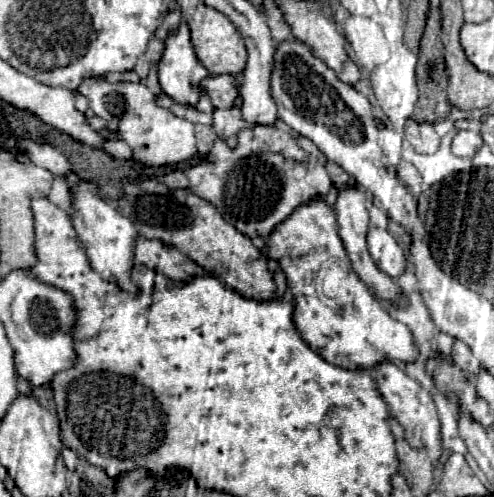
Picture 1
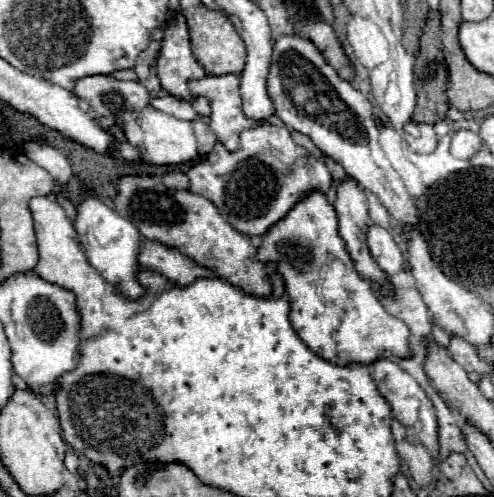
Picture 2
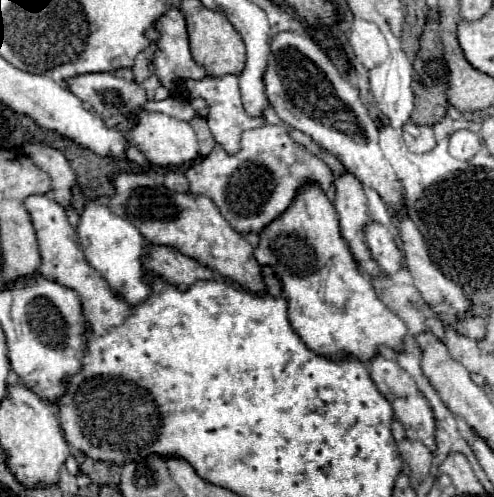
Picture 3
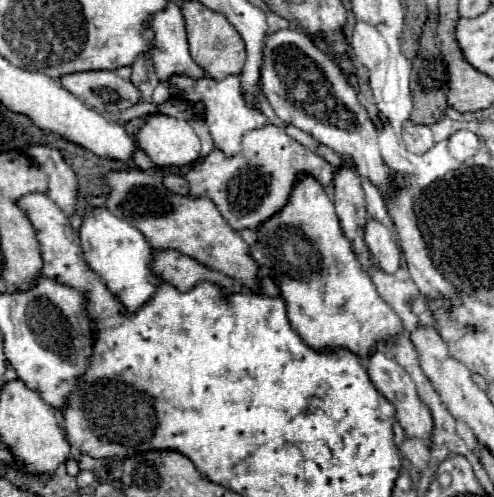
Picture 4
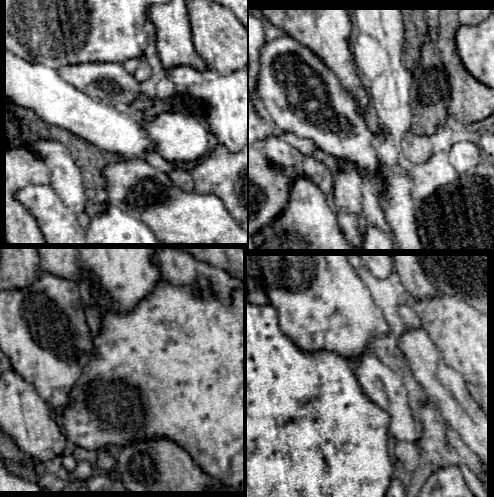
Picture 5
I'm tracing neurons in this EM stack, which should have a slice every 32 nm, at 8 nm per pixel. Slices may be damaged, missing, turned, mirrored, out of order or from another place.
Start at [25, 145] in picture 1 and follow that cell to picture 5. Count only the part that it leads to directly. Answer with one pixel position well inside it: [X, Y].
[68, 182]

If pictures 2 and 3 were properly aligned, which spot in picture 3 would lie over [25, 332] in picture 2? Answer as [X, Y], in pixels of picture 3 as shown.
[25, 332]

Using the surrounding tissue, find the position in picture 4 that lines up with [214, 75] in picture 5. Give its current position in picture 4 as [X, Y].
[208, 81]

